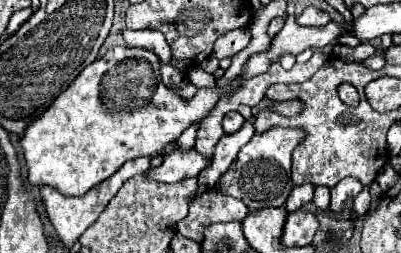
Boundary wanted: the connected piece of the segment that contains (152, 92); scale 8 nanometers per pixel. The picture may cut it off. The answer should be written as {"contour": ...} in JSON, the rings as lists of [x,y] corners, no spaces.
{"contour":[[[294,16],[286,18],[284,28],[272,38],[270,48],[258,54],[252,54],[248,62],[244,64],[242,72],[230,80],[226,86],[218,86],[218,82],[212,88],[200,88],[194,96],[194,100],[184,100],[172,90],[168,90],[160,80],[160,58],[142,48],[128,48],[128,46],[114,46],[110,48],[102,58],[94,60],[90,66],[86,66],[76,80],[36,118],[32,120],[26,130],[20,136],[22,154],[28,166],[28,182],[32,186],[52,186],[64,196],[82,196],[90,188],[98,186],[106,178],[110,178],[124,162],[142,158],[142,156],[164,156],[164,148],[180,138],[180,134],[190,128],[192,124],[202,122],[218,104],[220,98],[234,94],[240,90],[244,80],[250,80],[262,72],[266,72],[274,62],[280,62],[284,54],[298,56],[306,48],[322,48],[326,44],[332,44],[340,34],[344,32],[344,24],[328,22],[326,26],[314,28],[314,26],[298,26]]]}

